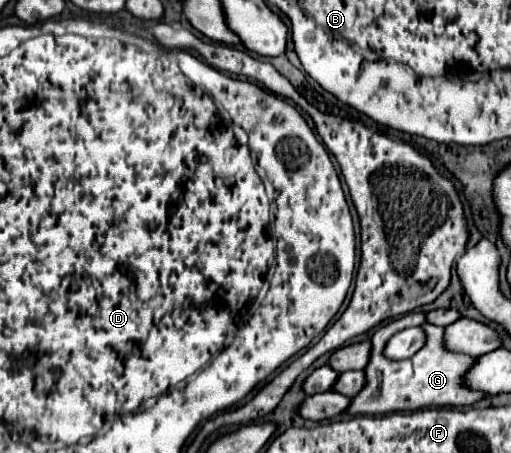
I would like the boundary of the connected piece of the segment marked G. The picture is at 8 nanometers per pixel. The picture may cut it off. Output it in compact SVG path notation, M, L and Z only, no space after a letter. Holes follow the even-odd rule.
M415 311L407 313L403 317L393 319L389 325L377 329L371 337L373 351L371 361L365 369L367 383L361 389L359 395L353 397L351 407L347 409L347 415L387 415L387 413L403 413L403 411L419 411L425 407L471 407L491 395L481 395L481 391L469 391L465 387L465 371L477 363L477 357L461 355L455 351L449 351L445 347L445 329L437 325L423 325L425 313ZM423 325L427 333L427 343L421 351L417 351L411 359L405 361L391 361L383 355L383 349L387 341L401 329Z

